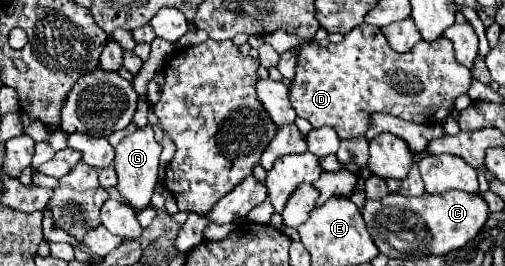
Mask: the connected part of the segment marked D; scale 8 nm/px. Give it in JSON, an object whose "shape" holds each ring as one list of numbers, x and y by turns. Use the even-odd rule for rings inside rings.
{"shape":[[358,25,350,33,344,35,342,43,330,43,320,47,318,41,304,43,298,51,296,75,290,85,290,105,298,117,304,117,312,123,312,127,328,125,332,127,340,139,364,135,370,125,370,113,390,113,394,117,414,121,414,123,442,123,454,109,454,99,462,93,468,93,472,83,472,73,454,59,452,43,446,37,436,39,434,43,418,41,410,53,396,53,382,31,374,25]]}

